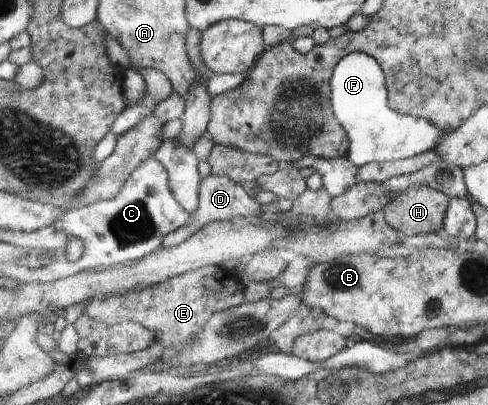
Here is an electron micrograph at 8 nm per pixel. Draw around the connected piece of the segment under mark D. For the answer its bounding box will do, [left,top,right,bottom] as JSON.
[164,173,294,247]

